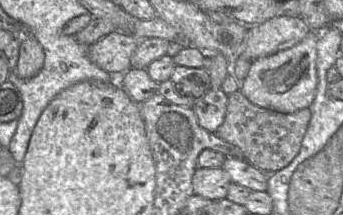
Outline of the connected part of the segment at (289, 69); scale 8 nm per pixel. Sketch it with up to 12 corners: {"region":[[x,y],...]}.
{"region":[[318,31],[254,60],[240,83],[257,106],[309,108]]}

